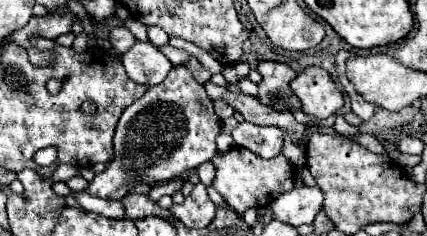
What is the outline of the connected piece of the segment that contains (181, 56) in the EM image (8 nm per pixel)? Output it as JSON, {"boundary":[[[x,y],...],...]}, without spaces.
{"boundary":[[[160,47],[160,51],[170,59],[170,63],[172,65],[182,65],[184,61],[188,61],[190,59],[190,55],[186,53],[186,51],[182,51],[182,49],[174,49],[174,47]]]}

